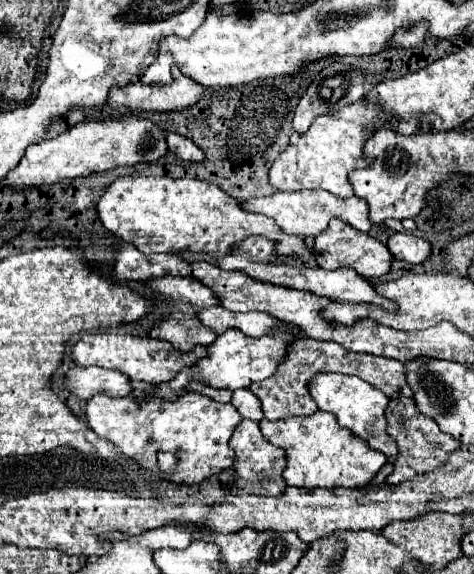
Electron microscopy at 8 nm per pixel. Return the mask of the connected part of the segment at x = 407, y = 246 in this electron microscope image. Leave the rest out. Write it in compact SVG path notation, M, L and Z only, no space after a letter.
M394 232L388 238L386 246L394 254L394 258L410 262L410 264L420 264L430 254L430 244L424 238L412 236L408 232Z

